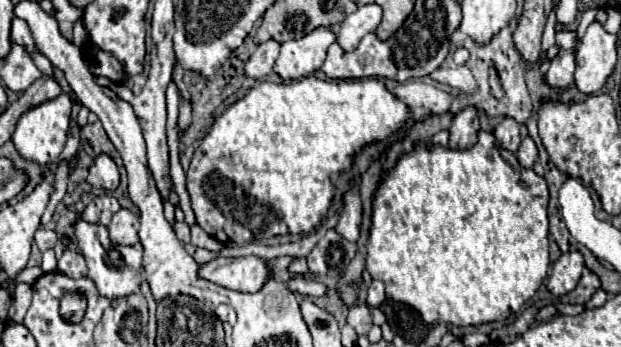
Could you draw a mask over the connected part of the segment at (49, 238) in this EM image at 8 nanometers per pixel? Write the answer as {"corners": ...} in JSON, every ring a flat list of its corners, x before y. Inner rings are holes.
{"corners":[[40,228,40,230,36,232,36,244,38,244,38,248,40,248,42,252,48,250,48,248,54,248,56,240,58,240,58,236,56,236,54,230,44,230,44,228]]}

